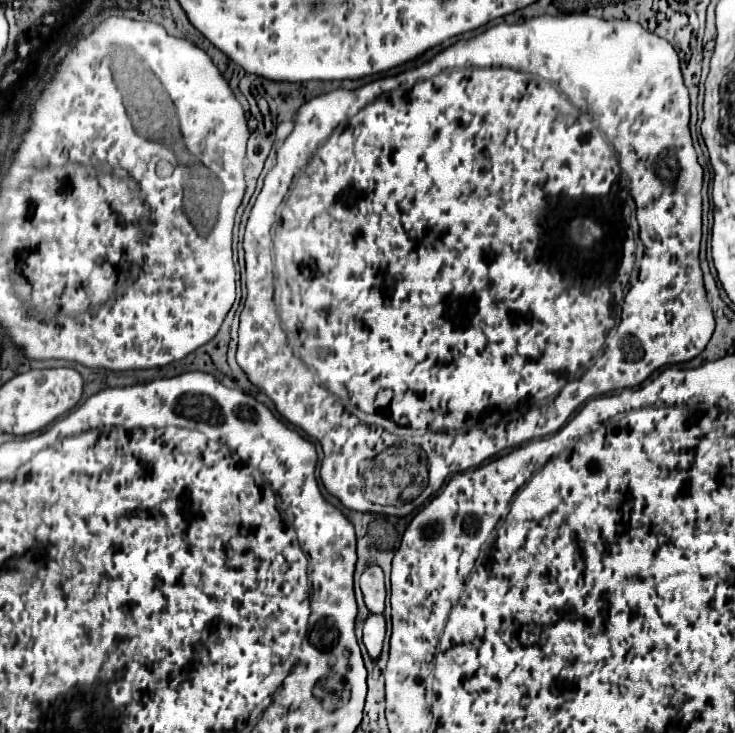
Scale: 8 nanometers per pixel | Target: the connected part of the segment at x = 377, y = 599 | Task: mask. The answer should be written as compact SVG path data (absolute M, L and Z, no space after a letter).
M369 566L361 574L361 590L363 590L369 612L383 612L387 590L383 582L383 570L379 566Z

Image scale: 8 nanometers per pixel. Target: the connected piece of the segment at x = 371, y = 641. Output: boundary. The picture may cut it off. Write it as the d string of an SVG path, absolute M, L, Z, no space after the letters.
M369 614L363 624L363 642L371 658L379 658L385 640L385 618L383 614Z

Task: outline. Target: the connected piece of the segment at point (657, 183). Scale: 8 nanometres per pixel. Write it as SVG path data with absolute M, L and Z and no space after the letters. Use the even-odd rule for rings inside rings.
M583 12L567 16L537 16L523 24L499 24L481 36L459 40L457 44L437 54L431 62L407 68L393 76L377 78L351 92L333 90L329 94L321 94L297 110L293 132L277 150L277 164L265 176L245 228L243 248L247 264L247 300L239 324L237 364L249 376L249 380L273 400L277 412L283 418L287 418L293 426L301 428L307 436L321 444L325 458L321 462L319 476L327 492L335 496L345 508L387 516L407 516L413 512L413 508L423 506L453 474L475 468L505 448L517 448L533 438L555 434L591 396L595 398L607 392L637 386L661 366L693 360L707 346L715 330L715 318L703 288L703 274L699 268L703 168L697 162L689 132L689 92L683 84L679 56L669 52L673 46L667 40L651 33L647 34L641 24L631 20L601 20ZM621 174L631 178L631 196L639 214L639 244L633 234L627 234L627 222L615 216L615 210L619 210L617 204L611 206L615 196L609 194ZM575 216L589 216L603 228L603 238L593 244L593 248L575 248L569 244L571 240L565 238L565 232L571 228L569 222ZM403 438L409 438L409 443L419 444L427 452L429 484L425 494L403 506L377 506L367 502L363 496L359 464L375 458L387 446L401 444Z

